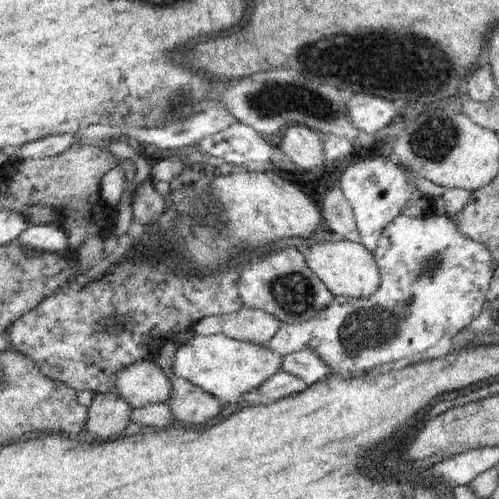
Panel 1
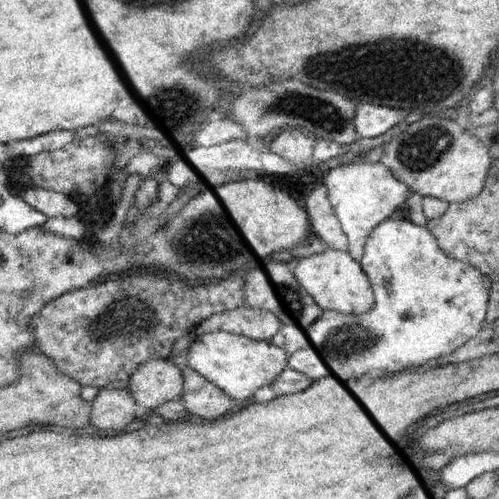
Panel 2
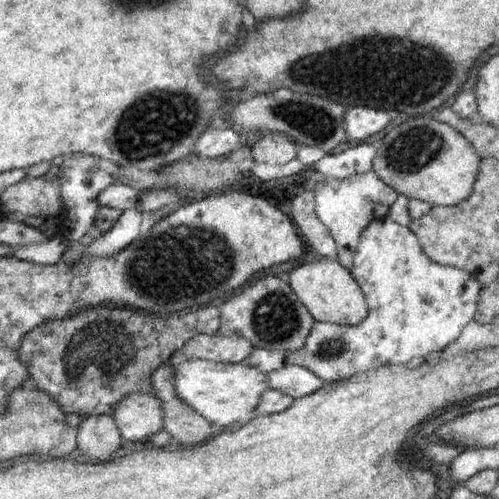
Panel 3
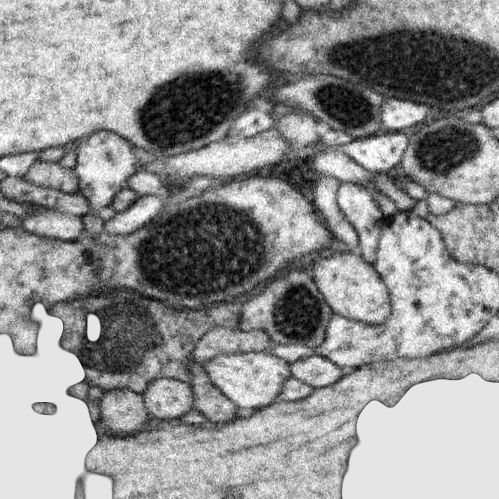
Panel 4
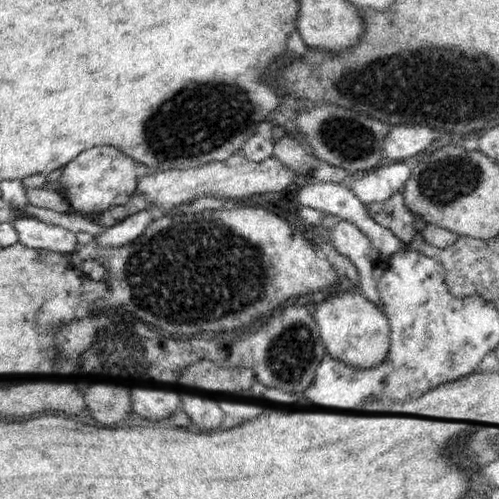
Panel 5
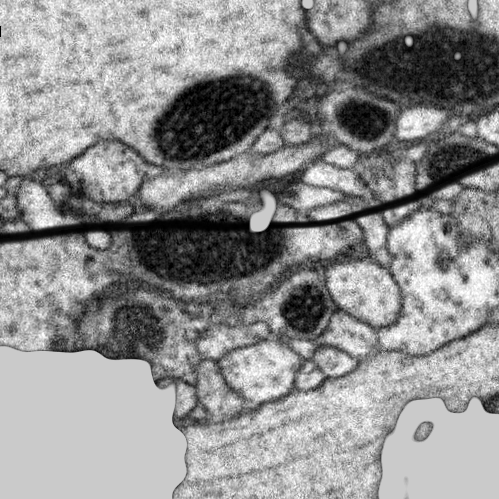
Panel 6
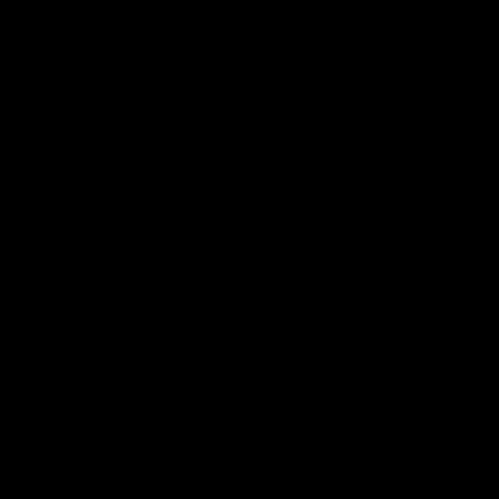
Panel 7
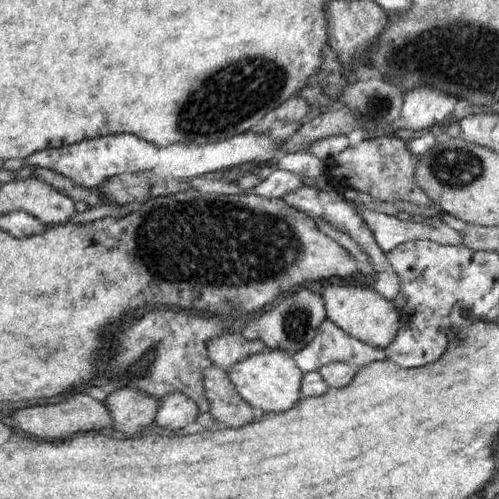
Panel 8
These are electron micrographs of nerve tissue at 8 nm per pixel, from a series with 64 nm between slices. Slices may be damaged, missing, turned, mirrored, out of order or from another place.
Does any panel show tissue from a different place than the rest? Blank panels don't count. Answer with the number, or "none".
none

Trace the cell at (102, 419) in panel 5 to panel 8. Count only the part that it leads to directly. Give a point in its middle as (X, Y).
(133, 412)

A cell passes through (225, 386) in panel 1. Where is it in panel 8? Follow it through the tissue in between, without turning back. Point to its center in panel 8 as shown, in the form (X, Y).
(272, 382)

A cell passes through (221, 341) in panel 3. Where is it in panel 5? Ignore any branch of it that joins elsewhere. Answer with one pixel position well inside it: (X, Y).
(204, 379)

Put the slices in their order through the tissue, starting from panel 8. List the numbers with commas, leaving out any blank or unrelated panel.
8, 6, 5, 4, 3, 2, 1

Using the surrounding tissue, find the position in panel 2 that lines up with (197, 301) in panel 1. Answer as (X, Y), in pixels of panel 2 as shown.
(200, 297)

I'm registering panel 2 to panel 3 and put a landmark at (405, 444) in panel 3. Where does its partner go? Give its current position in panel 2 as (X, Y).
(409, 443)

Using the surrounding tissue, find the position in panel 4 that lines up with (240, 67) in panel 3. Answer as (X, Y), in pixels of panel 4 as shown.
(270, 49)

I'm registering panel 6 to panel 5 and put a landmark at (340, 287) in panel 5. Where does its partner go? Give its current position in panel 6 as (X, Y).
(343, 245)

